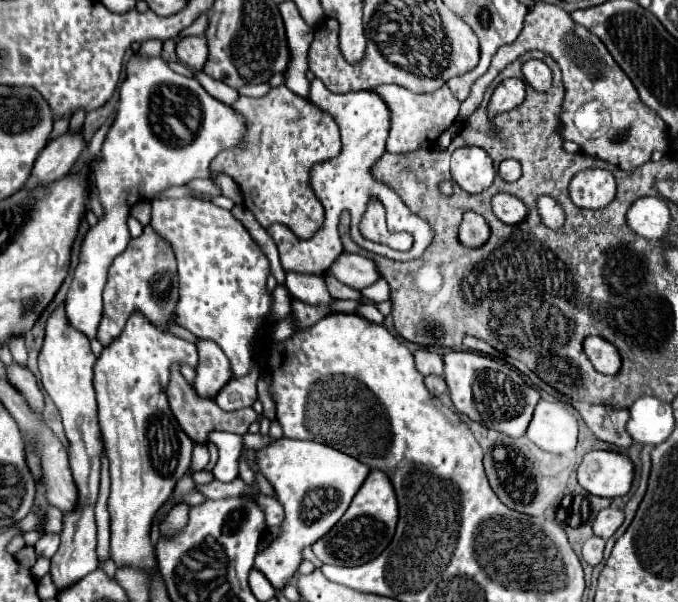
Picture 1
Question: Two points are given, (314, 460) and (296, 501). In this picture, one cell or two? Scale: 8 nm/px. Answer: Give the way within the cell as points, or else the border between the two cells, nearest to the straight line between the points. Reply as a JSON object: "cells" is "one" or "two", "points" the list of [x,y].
{"cells":"one","points":[[300,480]]}

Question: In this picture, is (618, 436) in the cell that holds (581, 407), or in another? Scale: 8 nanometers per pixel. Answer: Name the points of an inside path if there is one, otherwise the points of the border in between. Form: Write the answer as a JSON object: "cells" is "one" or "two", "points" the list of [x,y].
{"cells":"one","points":[[605,434]]}

